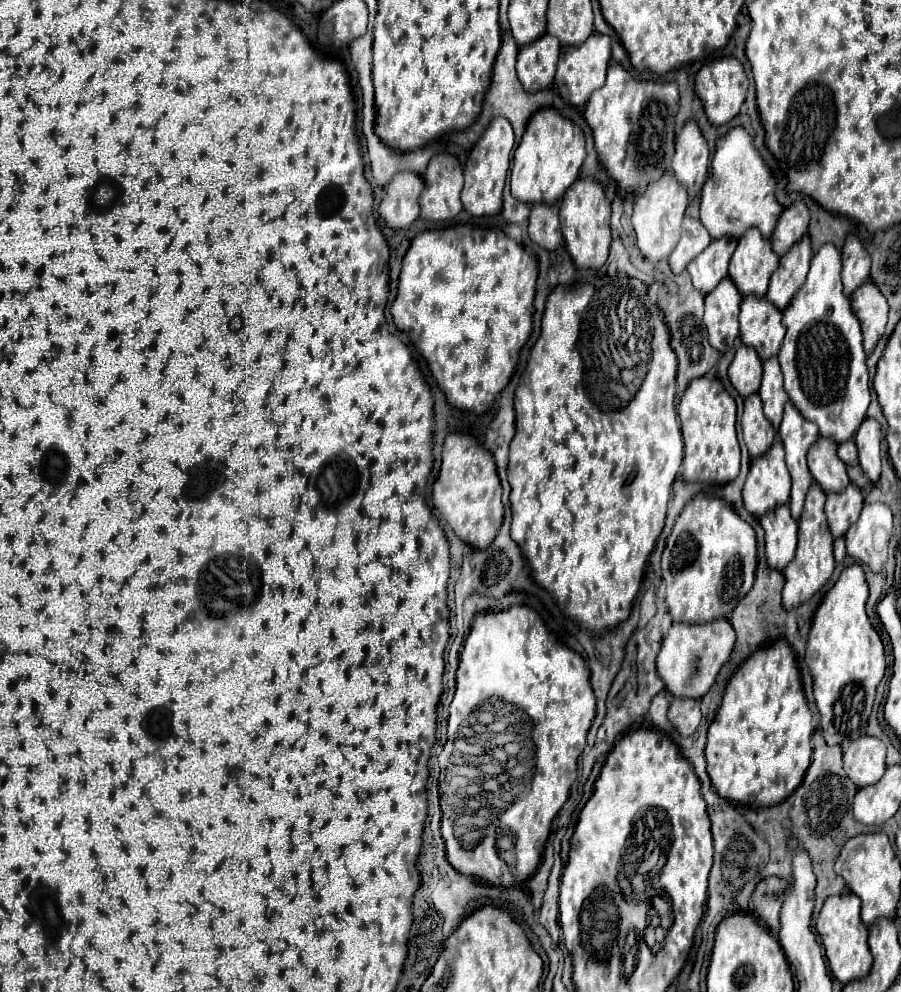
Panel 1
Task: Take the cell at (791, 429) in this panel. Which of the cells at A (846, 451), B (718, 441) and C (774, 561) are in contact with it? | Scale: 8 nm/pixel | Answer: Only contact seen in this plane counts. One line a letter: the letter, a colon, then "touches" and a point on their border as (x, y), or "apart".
A: apart
B: apart
C: touches (790, 513)

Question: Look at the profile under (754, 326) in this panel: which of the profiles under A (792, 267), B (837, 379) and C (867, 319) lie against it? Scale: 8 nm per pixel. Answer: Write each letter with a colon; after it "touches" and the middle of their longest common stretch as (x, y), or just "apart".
A: touches (773, 304)
B: touches (784, 334)
C: apart

